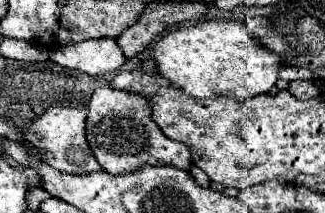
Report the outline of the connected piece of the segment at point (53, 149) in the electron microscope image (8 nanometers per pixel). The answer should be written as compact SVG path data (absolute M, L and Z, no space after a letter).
M66 101L66 105L56 105L50 107L42 117L34 119L28 123L28 127L22 129L22 137L26 143L30 143L42 161L46 161L50 167L62 171L62 173L72 173L72 175L82 175L90 171L98 171L100 165L94 159L88 141L86 141L86 131L84 131L84 121L86 121L88 109L80 101Z

